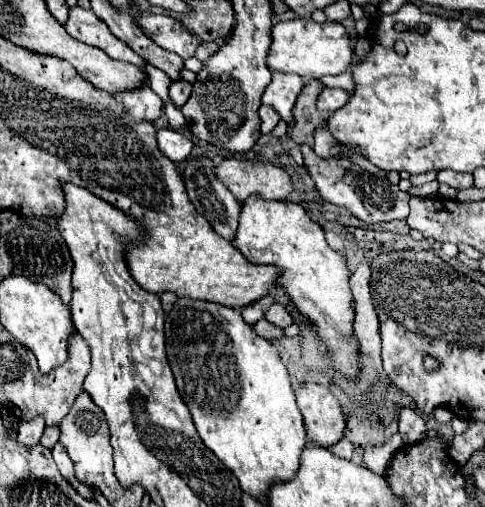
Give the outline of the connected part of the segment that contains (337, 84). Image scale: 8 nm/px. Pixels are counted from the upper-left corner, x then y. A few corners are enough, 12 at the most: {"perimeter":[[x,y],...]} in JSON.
{"perimeter":[[351,72],[325,76],[325,86],[343,88],[347,94],[355,92]]}

